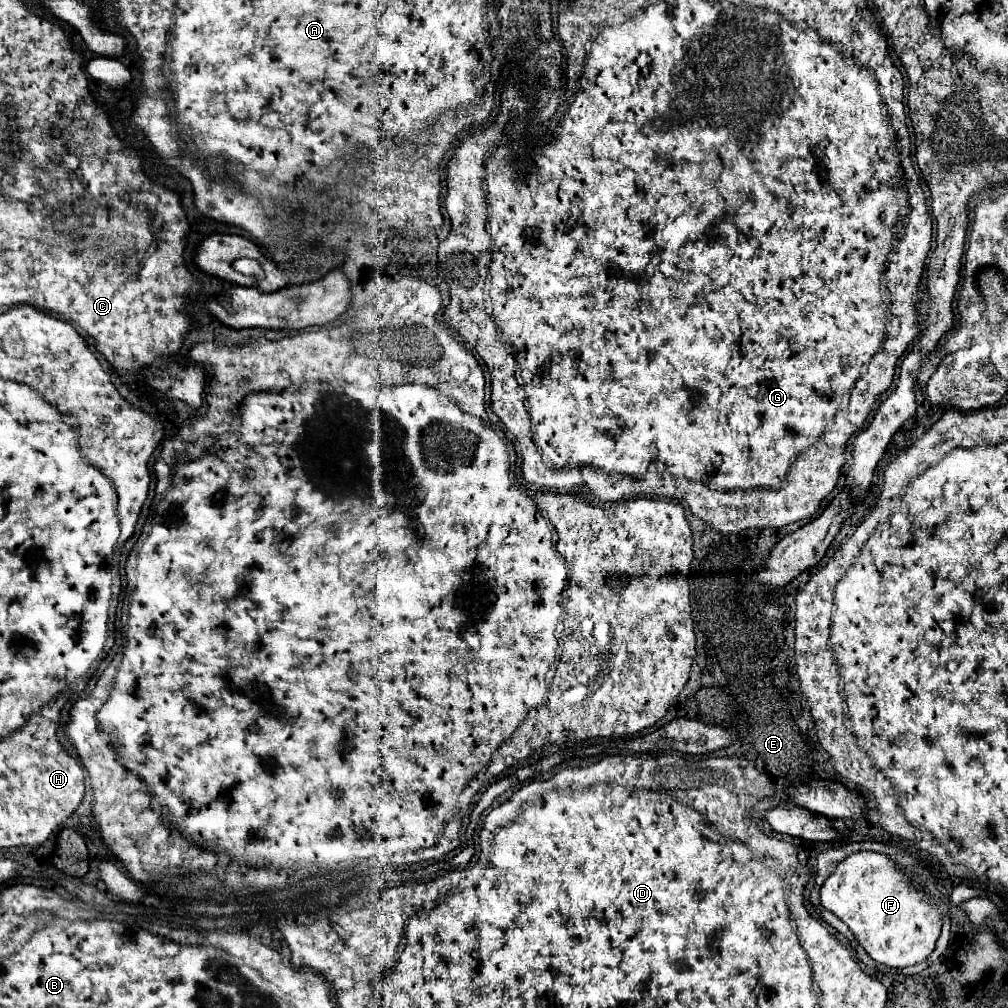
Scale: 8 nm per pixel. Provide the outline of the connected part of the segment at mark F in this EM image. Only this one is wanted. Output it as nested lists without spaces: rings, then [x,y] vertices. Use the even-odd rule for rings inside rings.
[[[855,852],[847,856],[843,862],[835,866],[833,874],[823,882],[819,894],[821,894],[821,906],[833,912],[839,920],[843,920],[851,928],[857,942],[867,950],[867,954],[875,962],[891,966],[891,968],[905,968],[905,966],[913,966],[917,962],[927,960],[927,956],[933,952],[935,942],[941,934],[939,910],[929,902],[929,898],[921,890],[909,884],[903,872],[885,854]]]

